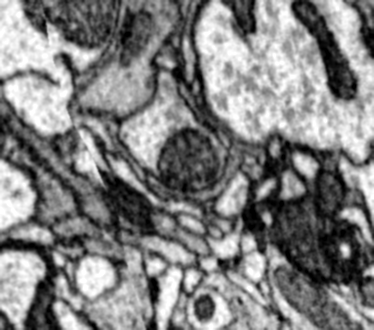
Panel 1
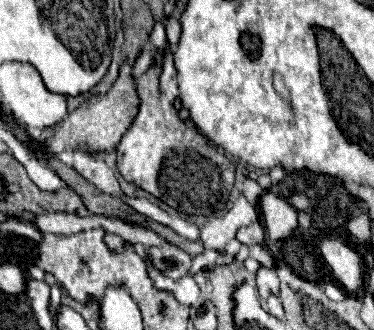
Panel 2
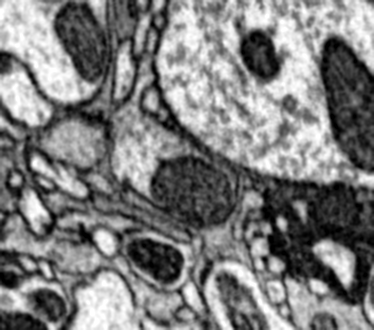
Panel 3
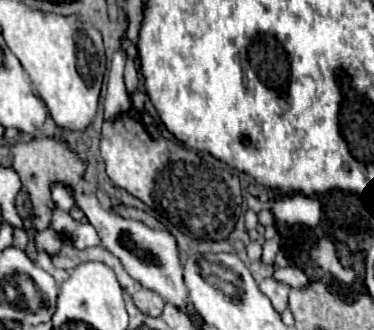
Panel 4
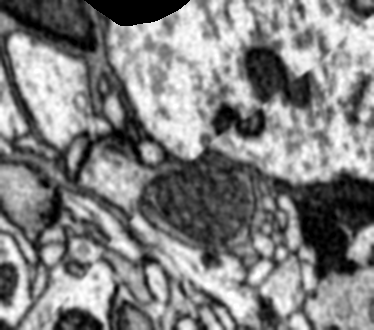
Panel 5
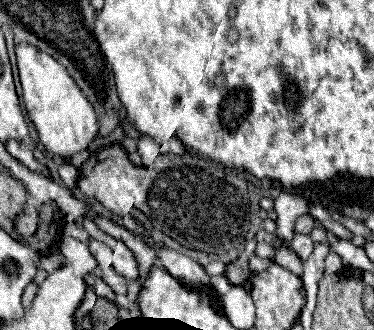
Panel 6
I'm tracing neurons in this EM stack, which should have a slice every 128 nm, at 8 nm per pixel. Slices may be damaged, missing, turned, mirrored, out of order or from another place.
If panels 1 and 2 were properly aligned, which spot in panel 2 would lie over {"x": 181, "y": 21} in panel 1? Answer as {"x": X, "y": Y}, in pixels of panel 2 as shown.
{"x": 184, "y": 32}

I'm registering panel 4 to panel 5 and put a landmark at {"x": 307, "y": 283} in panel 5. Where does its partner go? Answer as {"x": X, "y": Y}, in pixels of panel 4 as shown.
{"x": 298, "y": 291}

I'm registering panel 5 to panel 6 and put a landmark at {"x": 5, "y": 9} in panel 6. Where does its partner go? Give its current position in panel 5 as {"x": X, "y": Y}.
{"x": 0, "y": 9}

